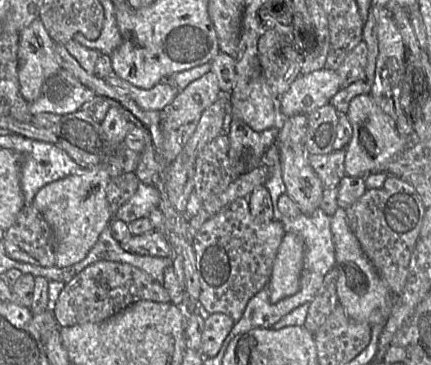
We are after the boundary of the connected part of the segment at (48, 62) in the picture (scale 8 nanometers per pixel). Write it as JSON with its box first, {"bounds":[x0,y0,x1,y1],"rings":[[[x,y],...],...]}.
{"bounds":[18,19,61,103],"rings":[[[40,19],[22,31],[18,60],[20,93],[31,103],[41,95],[45,82],[61,69],[57,45]]]}

